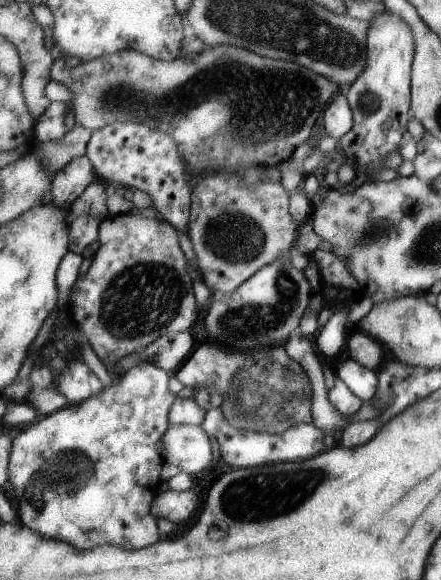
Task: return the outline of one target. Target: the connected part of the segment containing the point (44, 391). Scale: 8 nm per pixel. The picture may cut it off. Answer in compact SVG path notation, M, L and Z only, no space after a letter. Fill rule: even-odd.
M32 367L28 379L32 382L27 392L28 398L30 398L30 403L42 412L42 417L68 404L68 400L54 390L54 377L49 368Z

